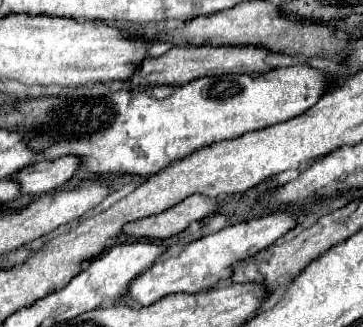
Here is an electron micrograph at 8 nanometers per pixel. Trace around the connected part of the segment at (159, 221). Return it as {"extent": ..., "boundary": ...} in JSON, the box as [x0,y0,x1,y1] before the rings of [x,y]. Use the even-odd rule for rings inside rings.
{"extent":[123,195,217,239],"boundary":[[[191,195],[179,205],[123,227],[123,233],[129,237],[147,237],[147,239],[167,239],[181,233],[189,223],[203,219],[205,215],[215,211],[217,201],[207,199],[203,195]]]}

